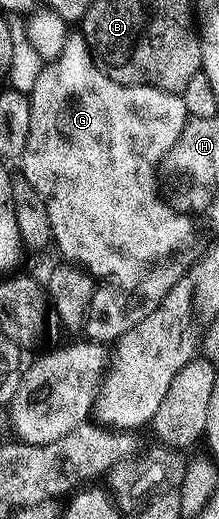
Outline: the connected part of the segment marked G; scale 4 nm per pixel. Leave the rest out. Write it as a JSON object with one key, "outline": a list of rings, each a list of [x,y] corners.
{"outline":[[[72,32],[69,33],[67,46],[63,49],[62,56],[56,59],[53,62],[49,62],[46,65],[43,65],[40,76],[38,76],[38,80],[36,84],[34,84],[34,88],[30,95],[30,136],[26,136],[26,148],[24,149],[24,155],[20,157],[18,160],[18,167],[20,166],[19,173],[22,175],[25,180],[30,184],[30,188],[34,188],[34,192],[38,192],[38,196],[42,196],[42,204],[46,204],[46,212],[50,215],[50,228],[52,229],[52,240],[55,246],[55,249],[58,251],[60,249],[60,254],[65,263],[71,264],[73,266],[79,267],[80,270],[84,272],[84,274],[91,276],[93,279],[99,280],[99,278],[104,278],[100,280],[107,280],[109,283],[115,284],[120,288],[132,288],[136,281],[139,280],[140,277],[143,276],[144,273],[147,272],[148,269],[151,268],[155,262],[160,262],[163,258],[168,258],[171,254],[176,254],[179,250],[184,250],[188,245],[192,242],[192,237],[196,234],[196,226],[192,223],[193,215],[188,212],[181,213],[179,209],[167,197],[164,198],[160,195],[160,182],[162,186],[162,178],[160,178],[156,173],[161,173],[162,163],[171,155],[172,149],[174,148],[176,141],[180,136],[182,136],[182,128],[187,124],[189,120],[189,112],[186,108],[186,104],[184,103],[183,97],[179,94],[171,94],[170,92],[166,92],[165,90],[159,90],[158,88],[154,88],[153,86],[123,86],[122,84],[118,84],[114,80],[110,80],[110,76],[106,76],[106,72],[102,72],[100,67],[97,66],[96,61],[92,59],[92,53],[90,52],[90,48],[86,44],[86,40],[84,39],[83,33],[80,32]]]}

